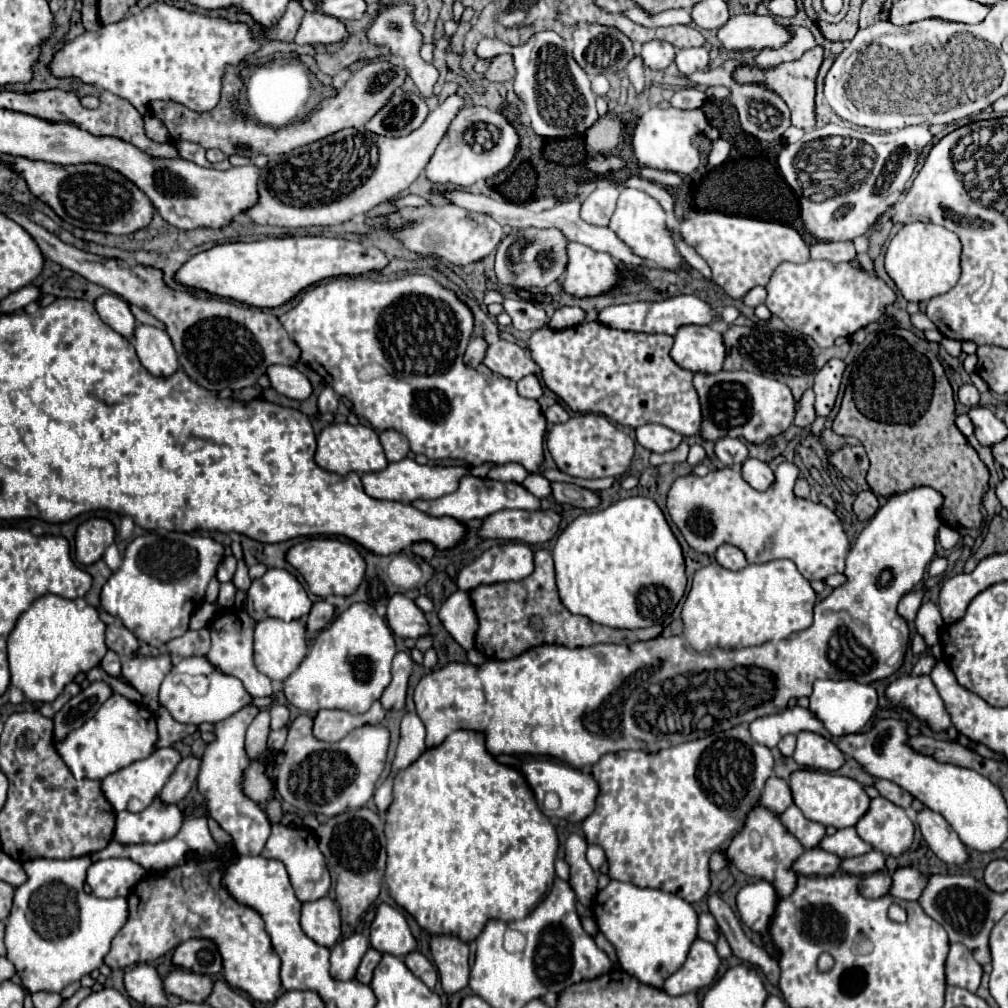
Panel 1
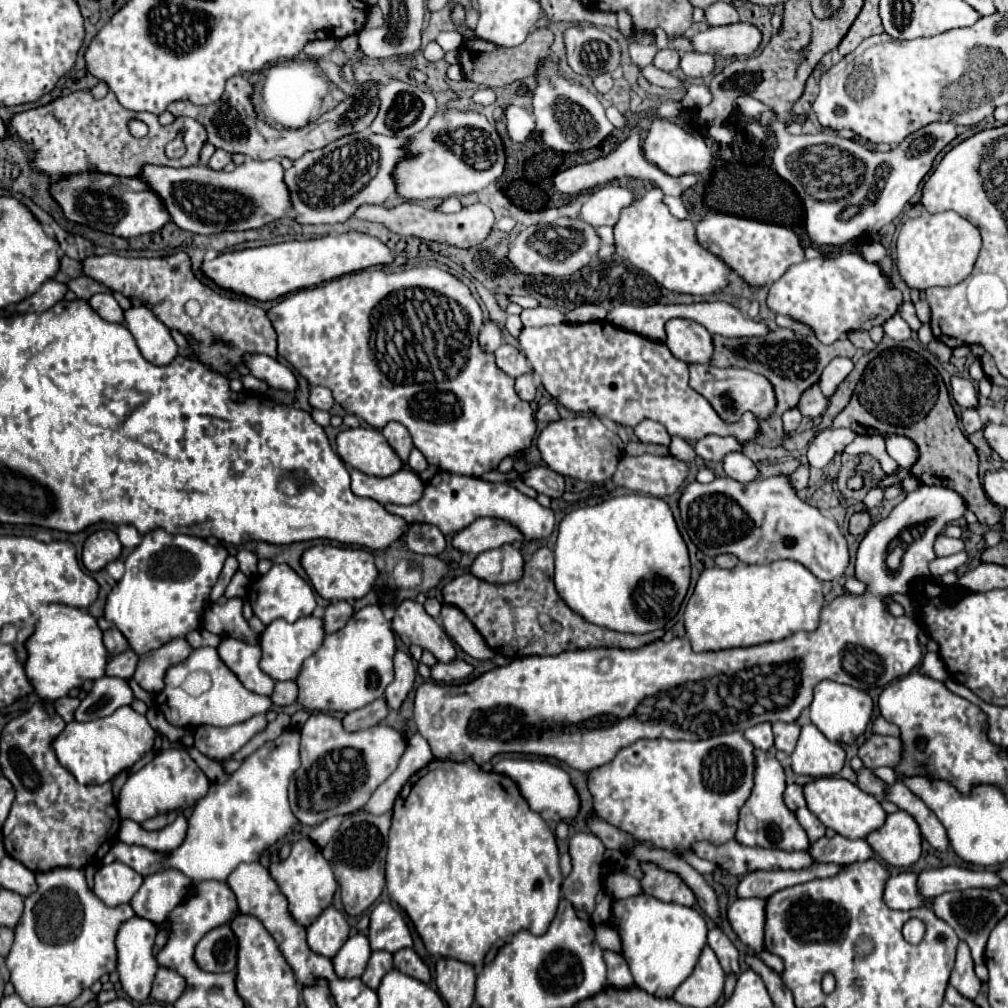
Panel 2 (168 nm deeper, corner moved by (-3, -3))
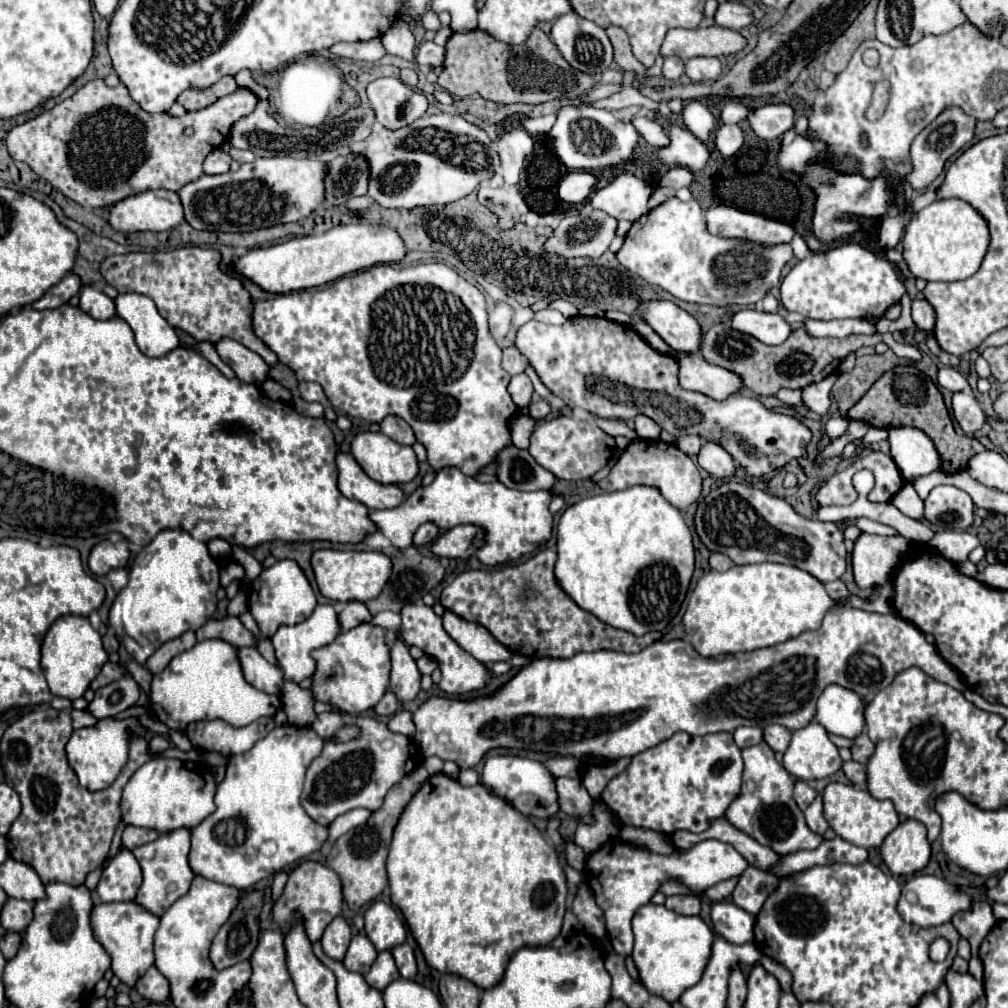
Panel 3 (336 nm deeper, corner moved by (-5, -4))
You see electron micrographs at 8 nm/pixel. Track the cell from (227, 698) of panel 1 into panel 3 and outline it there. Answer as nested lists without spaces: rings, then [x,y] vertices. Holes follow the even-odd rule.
[[[214,638],[196,642],[194,648],[174,656],[172,662],[160,674],[154,674],[152,684],[150,684],[148,702],[150,702],[150,708],[154,710],[154,714],[158,716],[158,720],[174,730],[184,730],[190,722],[216,720],[216,718],[224,720],[232,726],[248,726],[250,722],[254,722],[262,716],[274,716],[282,706],[278,696],[270,696],[266,692],[260,692],[244,680],[240,660],[238,660],[238,648],[230,642],[214,640]]]

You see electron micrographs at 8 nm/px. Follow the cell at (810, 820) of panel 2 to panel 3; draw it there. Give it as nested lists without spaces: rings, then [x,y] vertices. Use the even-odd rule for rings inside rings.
[[[818,794],[814,798],[814,802],[804,810],[804,816],[806,816],[806,822],[808,822],[808,828],[812,832],[818,832],[818,834],[824,834],[826,828],[828,828],[828,822],[824,818],[824,812],[822,812],[822,796]]]

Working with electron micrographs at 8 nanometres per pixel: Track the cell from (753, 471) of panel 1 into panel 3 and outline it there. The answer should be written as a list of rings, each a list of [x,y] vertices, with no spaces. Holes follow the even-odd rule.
[[[704,442],[700,452],[698,452],[698,466],[704,468],[710,476],[720,478],[720,480],[728,480],[734,476],[736,464],[734,460],[730,460],[730,454],[714,442]]]

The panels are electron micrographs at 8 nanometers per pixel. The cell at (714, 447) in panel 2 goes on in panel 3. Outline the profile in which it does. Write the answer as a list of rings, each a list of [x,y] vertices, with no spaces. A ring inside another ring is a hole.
[[[678,436],[678,438],[674,438],[674,444],[682,450],[682,452],[686,452],[688,456],[696,456],[698,454],[698,448],[702,446],[702,438],[700,436]]]

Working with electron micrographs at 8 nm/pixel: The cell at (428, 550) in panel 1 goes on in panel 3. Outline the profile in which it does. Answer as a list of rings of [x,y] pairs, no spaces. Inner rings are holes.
[[[426,522],[426,524],[422,524],[418,530],[416,530],[416,534],[414,534],[414,544],[430,544],[430,542],[434,542],[436,538],[438,538],[438,526],[436,524],[432,524],[432,522]]]

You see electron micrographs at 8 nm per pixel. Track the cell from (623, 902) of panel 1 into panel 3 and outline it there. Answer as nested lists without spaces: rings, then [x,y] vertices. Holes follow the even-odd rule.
[[[646,904],[636,912],[632,928],[636,938],[632,958],[642,984],[650,994],[662,996],[670,1004],[676,1002],[686,988],[694,986],[702,978],[714,940],[710,926],[700,916],[678,916],[666,906]]]

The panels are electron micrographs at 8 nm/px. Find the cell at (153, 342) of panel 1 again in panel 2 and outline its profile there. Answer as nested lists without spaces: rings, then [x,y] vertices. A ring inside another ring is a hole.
[[[132,307],[126,313],[126,327],[134,335],[136,345],[146,361],[154,365],[170,365],[178,355],[178,345],[170,329],[162,325],[148,307]]]

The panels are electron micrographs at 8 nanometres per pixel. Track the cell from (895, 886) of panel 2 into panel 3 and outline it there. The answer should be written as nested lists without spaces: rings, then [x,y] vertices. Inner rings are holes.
[[[920,874],[920,876],[914,876],[912,880],[908,880],[904,884],[902,896],[900,896],[900,902],[898,902],[898,912],[910,924],[916,924],[920,928],[932,928],[932,926],[940,926],[940,924],[950,922],[952,916],[956,916],[958,912],[970,910],[972,902],[974,902],[972,896],[968,896],[966,892],[948,884],[946,880]]]

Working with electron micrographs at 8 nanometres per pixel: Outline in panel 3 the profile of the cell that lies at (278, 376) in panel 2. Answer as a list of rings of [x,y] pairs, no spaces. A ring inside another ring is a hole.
[[[220,338],[214,344],[218,356],[236,372],[236,376],[242,382],[264,382],[268,378],[268,366],[266,362],[256,354],[250,352],[246,346],[238,344],[236,340],[230,338]]]

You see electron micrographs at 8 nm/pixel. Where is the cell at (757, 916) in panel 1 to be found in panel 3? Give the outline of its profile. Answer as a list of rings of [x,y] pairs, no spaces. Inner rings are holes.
[[[714,902],[710,908],[714,932],[730,944],[746,944],[754,940],[754,916],[742,912],[732,902]]]

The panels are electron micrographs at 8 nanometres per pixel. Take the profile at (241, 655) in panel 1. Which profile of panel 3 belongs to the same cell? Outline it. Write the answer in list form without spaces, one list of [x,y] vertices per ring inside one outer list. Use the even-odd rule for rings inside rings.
[[[240,648],[240,664],[244,678],[256,690],[262,690],[266,694],[280,694],[284,684],[282,670],[266,662],[256,648]]]

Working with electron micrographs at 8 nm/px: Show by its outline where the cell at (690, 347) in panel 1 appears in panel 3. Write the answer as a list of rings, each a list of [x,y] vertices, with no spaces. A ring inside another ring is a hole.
[[[642,300],[638,316],[674,350],[698,352],[700,350],[700,324],[686,310],[670,300]]]

